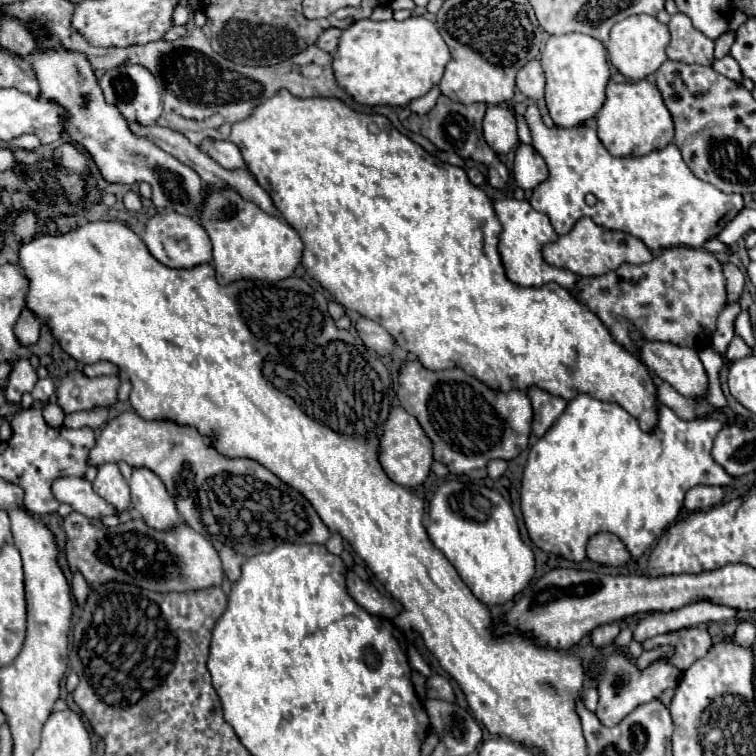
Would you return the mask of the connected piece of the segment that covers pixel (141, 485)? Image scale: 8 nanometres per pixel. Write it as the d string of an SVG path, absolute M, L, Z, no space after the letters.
M136 467L130 477L132 507L144 517L148 527L166 531L180 523L180 515L164 483L146 467Z

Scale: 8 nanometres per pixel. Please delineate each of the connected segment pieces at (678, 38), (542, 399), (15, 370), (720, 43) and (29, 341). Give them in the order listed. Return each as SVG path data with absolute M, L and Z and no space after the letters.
M684 13L672 15L668 27L670 27L670 43L666 47L668 59L698 65L714 63L714 41L708 39L702 31L698 31L688 19L688 15Z
M538 387L528 389L528 397L534 409L534 423L532 423L532 433L536 437L542 437L558 419L558 415L566 409L568 401L548 395L546 391L540 391Z
M18 359L12 367L10 379L8 379L8 387L6 387L6 399L10 403L20 405L20 399L24 393L30 393L32 387L36 385L38 377L36 371L32 369L32 365L26 359Z
M726 31L724 35L720 35L720 37L716 39L716 59L728 55L728 51L730 51L730 47L732 47L732 43L734 43L734 37L736 37L734 31Z
M24 309L22 315L20 315L20 319L18 319L18 323L16 323L16 327L14 327L18 343L24 345L24 347L36 345L38 337L40 337L40 325L42 325L40 319L32 311Z

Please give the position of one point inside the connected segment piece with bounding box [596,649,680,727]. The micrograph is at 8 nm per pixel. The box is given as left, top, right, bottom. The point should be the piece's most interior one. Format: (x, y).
(622, 686)

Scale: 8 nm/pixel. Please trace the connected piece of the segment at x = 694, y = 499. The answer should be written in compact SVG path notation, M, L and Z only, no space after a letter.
M694 487L686 493L684 499L684 507L688 511L698 511L698 509L708 509L712 505L718 505L724 499L724 491L722 487Z

